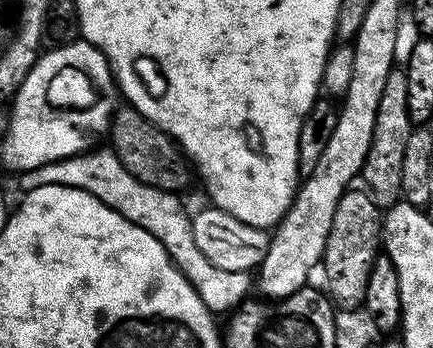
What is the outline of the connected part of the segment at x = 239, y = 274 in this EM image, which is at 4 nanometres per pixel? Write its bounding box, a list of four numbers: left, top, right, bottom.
[58,149,254,316]

